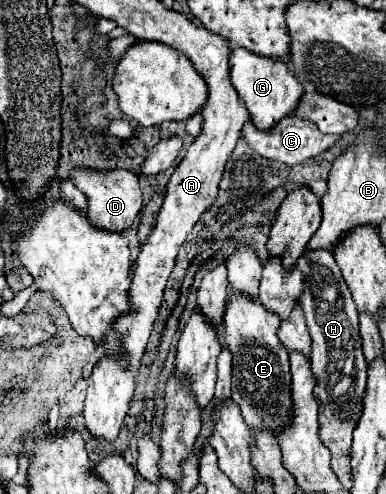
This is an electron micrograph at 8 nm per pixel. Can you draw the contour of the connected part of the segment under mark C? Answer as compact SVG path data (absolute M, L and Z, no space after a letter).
M287 116L285 120L281 120L273 130L269 132L261 132L257 130L251 122L247 122L243 126L243 136L247 140L247 144L257 152L261 154L263 158L267 160L275 160L275 162L283 162L287 166L295 166L295 164L301 164L305 160L311 160L311 158L317 158L321 156L323 152L327 152L331 146L335 146L339 142L337 136L329 136L329 134L323 134L319 132L319 128L309 122L309 120L303 120L303 118L297 118L297 116Z

